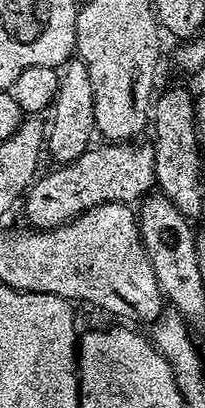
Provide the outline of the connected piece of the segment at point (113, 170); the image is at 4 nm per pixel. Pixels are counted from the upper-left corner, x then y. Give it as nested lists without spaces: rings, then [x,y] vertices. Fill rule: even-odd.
[[[97,143],[79,155],[79,159],[53,167],[57,169],[51,170],[46,177],[38,176],[23,198],[25,217],[29,220],[26,222],[35,229],[54,229],[103,203],[132,204],[144,198],[154,188],[157,172],[152,144],[141,143]]]

